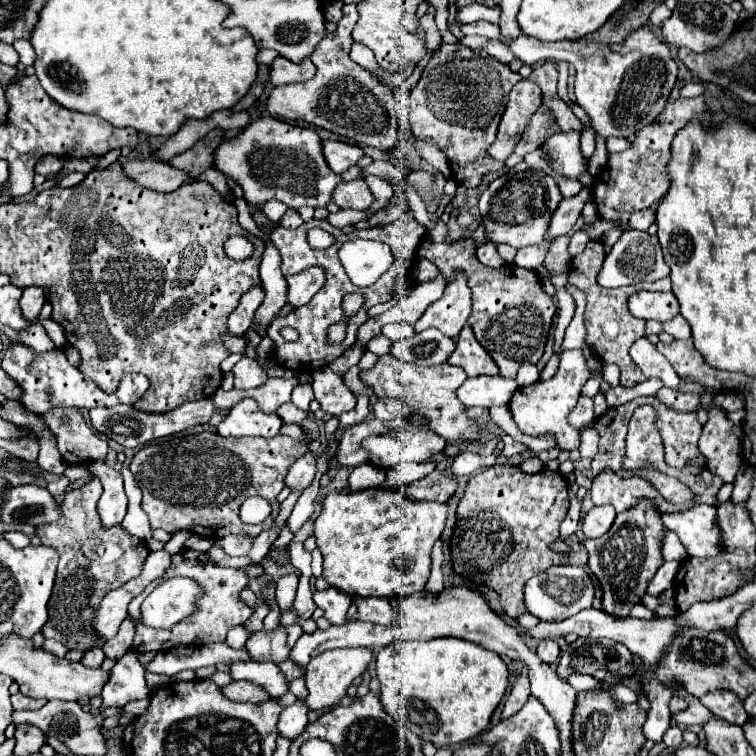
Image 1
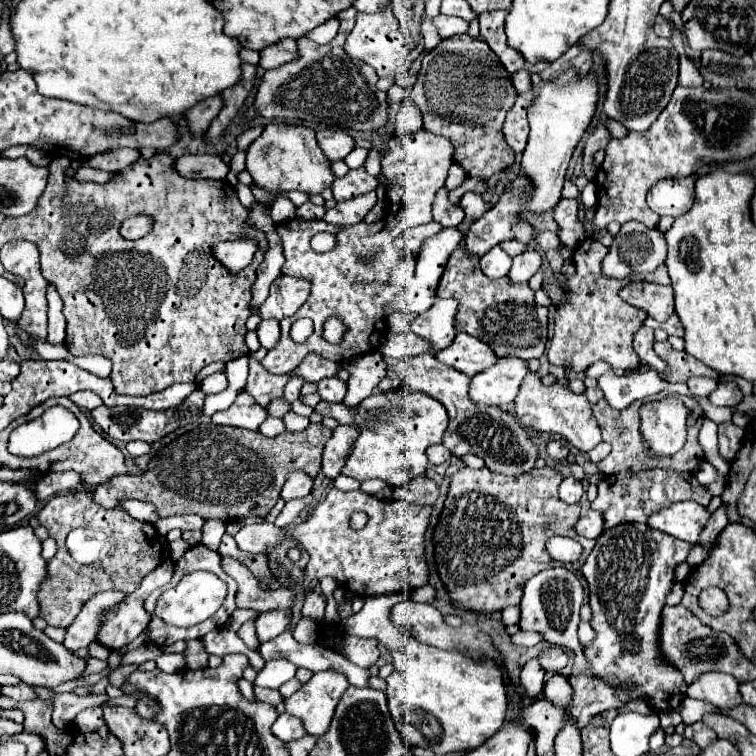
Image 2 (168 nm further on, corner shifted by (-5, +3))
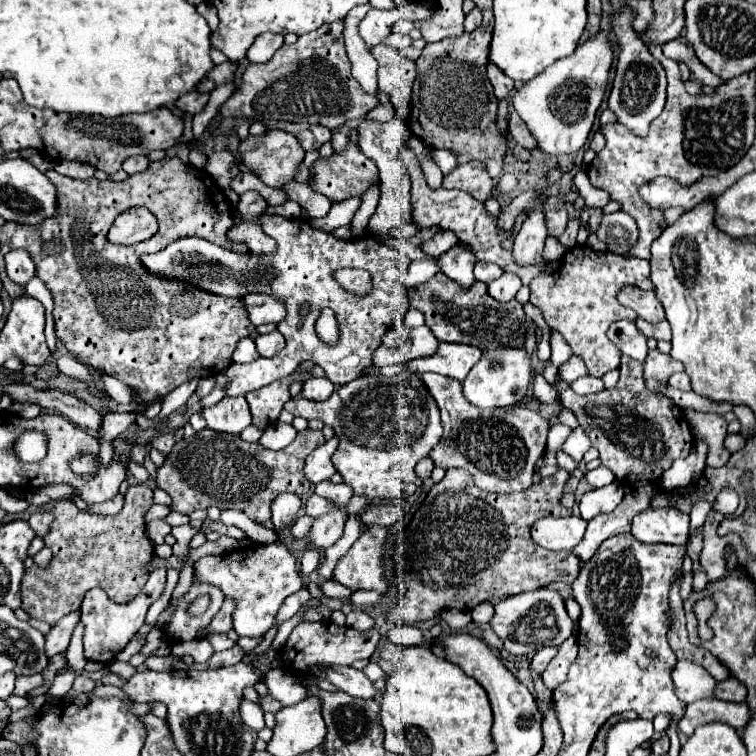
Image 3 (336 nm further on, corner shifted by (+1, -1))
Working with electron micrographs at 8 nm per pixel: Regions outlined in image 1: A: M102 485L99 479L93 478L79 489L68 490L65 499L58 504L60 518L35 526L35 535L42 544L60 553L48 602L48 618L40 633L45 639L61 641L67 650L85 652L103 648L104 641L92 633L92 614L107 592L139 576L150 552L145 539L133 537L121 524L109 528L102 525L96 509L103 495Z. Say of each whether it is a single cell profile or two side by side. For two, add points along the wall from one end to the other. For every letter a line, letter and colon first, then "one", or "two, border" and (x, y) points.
A: one

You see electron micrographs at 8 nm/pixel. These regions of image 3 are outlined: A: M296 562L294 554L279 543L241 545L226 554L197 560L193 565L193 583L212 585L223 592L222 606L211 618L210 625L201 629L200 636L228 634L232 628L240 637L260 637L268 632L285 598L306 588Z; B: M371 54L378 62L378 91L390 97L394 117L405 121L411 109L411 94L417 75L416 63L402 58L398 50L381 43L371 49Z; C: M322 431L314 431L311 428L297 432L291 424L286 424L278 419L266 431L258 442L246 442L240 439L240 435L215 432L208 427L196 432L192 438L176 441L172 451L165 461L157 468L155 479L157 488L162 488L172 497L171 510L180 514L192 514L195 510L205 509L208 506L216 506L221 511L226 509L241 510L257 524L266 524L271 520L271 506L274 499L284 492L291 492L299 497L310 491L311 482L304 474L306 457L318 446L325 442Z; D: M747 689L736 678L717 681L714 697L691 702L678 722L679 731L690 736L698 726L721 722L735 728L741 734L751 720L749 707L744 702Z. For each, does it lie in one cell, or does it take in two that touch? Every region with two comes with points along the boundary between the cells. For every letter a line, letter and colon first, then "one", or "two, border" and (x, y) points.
A: two, border (223, 600), (229, 599), (234, 604), (231, 612), (233, 627)
B: one
C: two, border (297, 432), (288, 444), (279, 449), (266, 448), (258, 443)
D: two, border (715, 698), (725, 701), (743, 702)

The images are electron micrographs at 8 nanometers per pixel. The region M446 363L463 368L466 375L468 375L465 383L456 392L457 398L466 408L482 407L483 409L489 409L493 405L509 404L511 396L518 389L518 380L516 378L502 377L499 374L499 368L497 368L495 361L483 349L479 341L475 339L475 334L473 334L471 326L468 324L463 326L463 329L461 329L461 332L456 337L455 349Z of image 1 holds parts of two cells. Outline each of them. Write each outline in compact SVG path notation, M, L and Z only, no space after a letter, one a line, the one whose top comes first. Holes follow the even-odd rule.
M468 324L463 326L456 337L455 349L446 363L463 368L468 377L500 375L495 361L475 339Z
M502 375L468 377L457 390L457 398L466 408L482 407L489 409L496 405L509 404L511 396L518 389L516 378Z

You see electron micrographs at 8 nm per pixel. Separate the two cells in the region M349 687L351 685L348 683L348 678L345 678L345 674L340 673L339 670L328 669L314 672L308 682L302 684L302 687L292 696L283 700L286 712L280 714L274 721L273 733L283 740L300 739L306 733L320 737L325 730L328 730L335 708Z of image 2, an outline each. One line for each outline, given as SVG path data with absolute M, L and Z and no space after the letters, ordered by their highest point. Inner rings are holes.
M328 669L312 674L292 696L283 700L286 712L301 718L305 733L320 737L328 730L335 708L351 687L339 670Z
M288 712L278 716L272 725L272 731L275 736L283 740L300 739L306 734L301 718L293 717Z

